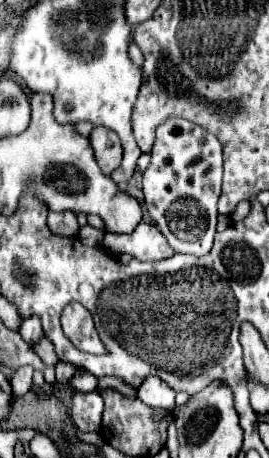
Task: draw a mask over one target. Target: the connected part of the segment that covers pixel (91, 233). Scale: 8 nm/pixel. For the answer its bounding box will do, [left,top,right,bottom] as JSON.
[78,225,103,246]

